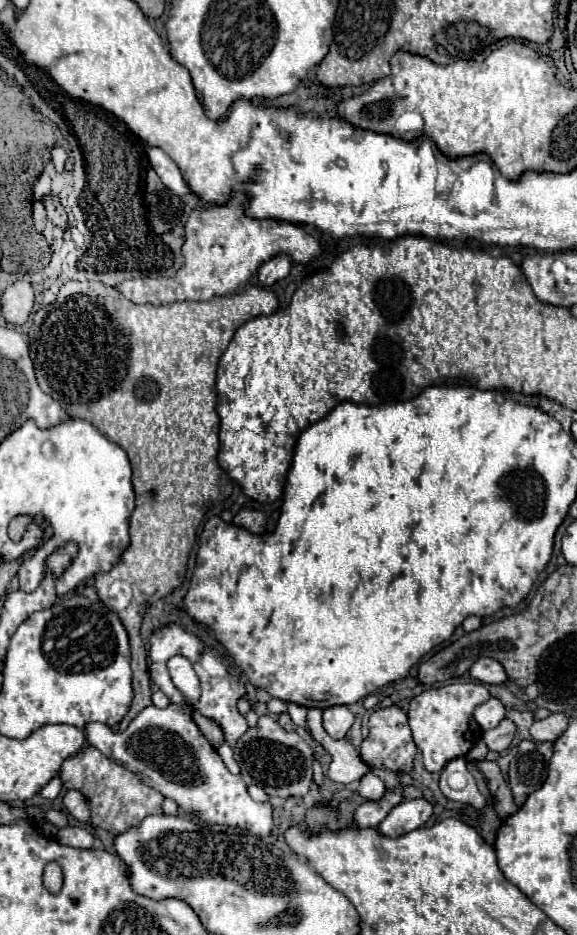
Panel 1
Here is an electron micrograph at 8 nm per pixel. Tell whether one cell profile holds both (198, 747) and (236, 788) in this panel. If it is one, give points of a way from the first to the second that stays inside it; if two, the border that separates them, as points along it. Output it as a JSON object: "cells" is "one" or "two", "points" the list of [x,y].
{"cells":"one","points":[[224,789]]}

